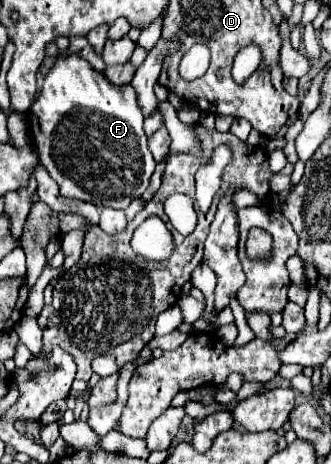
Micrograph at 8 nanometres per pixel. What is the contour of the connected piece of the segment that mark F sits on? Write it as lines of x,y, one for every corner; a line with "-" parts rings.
78,54
56,56
56,62
44,78
42,92
30,110
30,132
40,152
40,160
48,174
58,182
62,196
92,202
96,206
128,208
128,204
142,196
150,184
156,162
148,150
142,110
134,86
114,86
102,72
94,70
84,58
78,58

